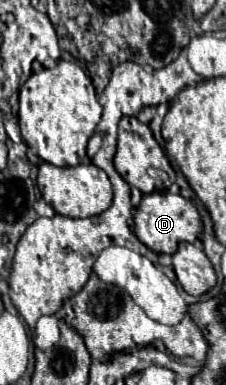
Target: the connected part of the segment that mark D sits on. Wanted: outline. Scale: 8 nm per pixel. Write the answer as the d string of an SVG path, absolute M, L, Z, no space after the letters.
M154 192L144 194L142 202L134 208L134 232L150 250L158 254L174 254L180 242L196 242L200 238L202 222L196 206L190 200L172 192Z

